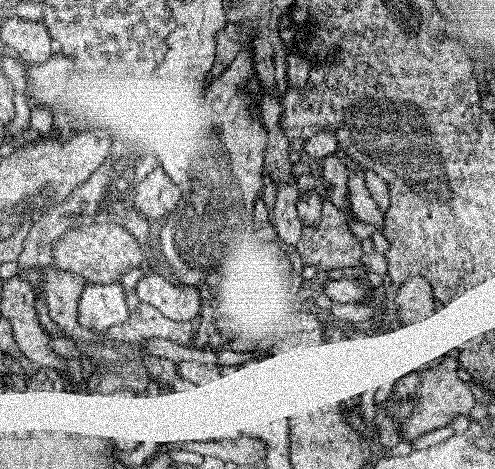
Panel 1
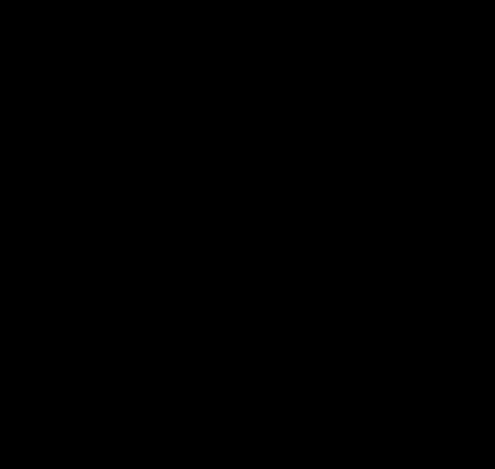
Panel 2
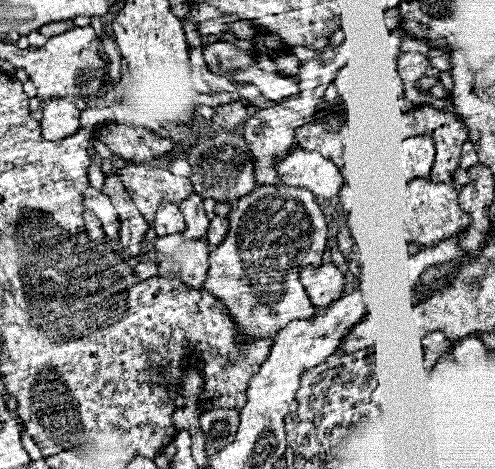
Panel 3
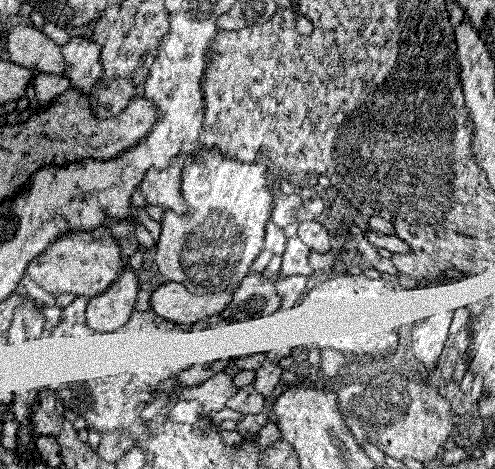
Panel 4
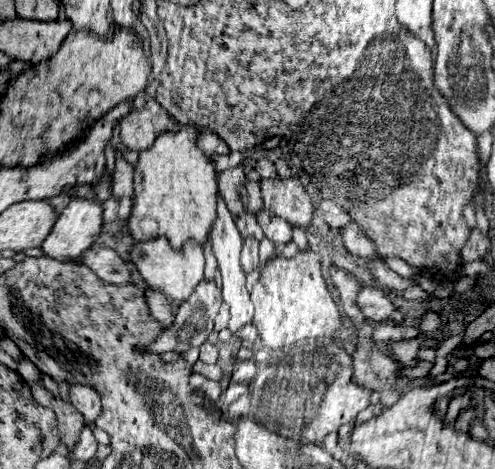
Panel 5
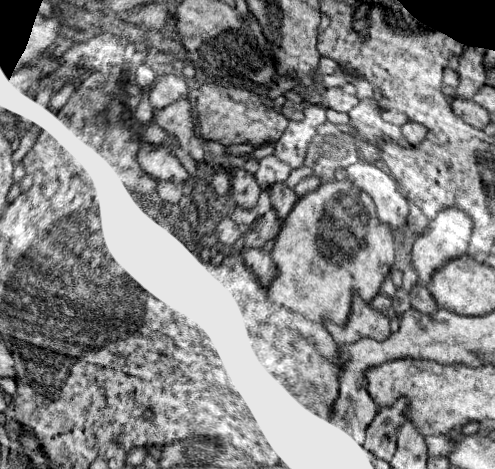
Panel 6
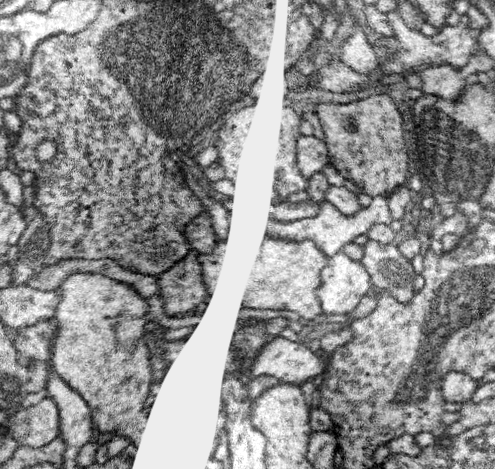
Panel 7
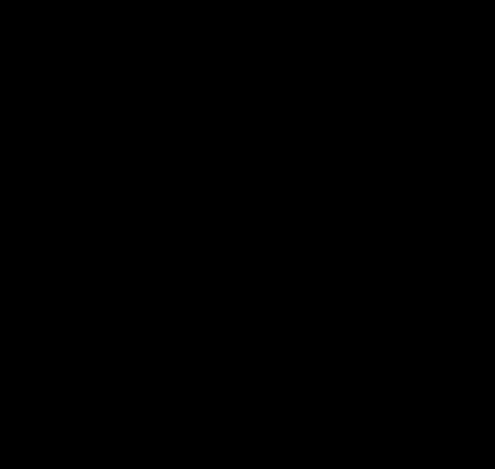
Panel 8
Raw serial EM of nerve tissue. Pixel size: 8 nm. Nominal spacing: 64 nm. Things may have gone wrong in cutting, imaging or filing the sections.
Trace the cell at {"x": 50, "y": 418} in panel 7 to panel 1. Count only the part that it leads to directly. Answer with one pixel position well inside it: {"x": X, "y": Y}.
{"x": 32, "y": 41}

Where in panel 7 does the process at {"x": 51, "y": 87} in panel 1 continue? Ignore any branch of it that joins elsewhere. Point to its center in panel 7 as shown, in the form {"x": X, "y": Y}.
{"x": 34, "y": 343}

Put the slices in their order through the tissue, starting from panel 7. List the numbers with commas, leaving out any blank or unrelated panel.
7, 5, 6, 4, 3, 1

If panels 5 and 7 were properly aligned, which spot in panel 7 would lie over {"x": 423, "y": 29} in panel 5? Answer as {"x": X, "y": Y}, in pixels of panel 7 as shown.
{"x": 99, "y": 2}

